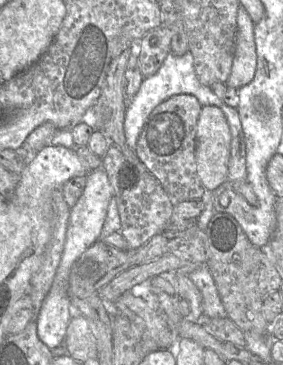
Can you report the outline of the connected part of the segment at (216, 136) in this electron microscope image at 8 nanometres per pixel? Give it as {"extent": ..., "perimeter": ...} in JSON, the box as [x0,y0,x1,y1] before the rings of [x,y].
{"extent":[196,106,231,191],"perimeter":[[[215,106],[202,107],[196,131],[198,175],[208,191],[228,179],[231,134],[224,113]]]}

